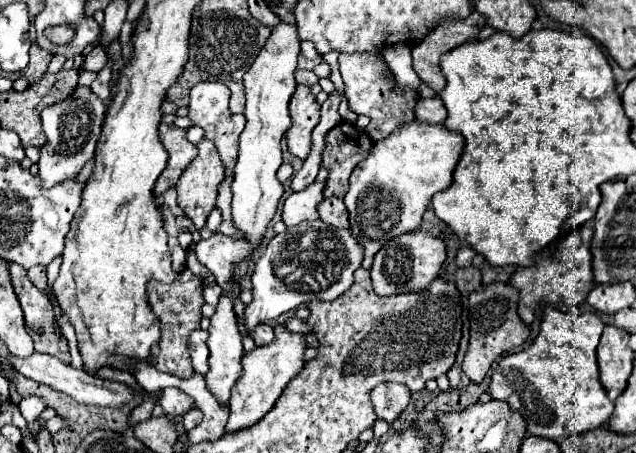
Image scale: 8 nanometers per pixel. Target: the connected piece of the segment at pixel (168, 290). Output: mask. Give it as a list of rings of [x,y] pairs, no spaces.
[[[183,269],[177,275],[177,279],[169,285],[163,285],[159,281],[149,281],[147,291],[149,291],[149,303],[155,311],[155,315],[161,319],[161,333],[163,333],[161,343],[159,343],[159,353],[157,353],[157,357],[151,359],[151,363],[157,371],[171,373],[181,379],[189,379],[193,375],[193,367],[191,367],[191,359],[189,359],[187,341],[189,341],[191,331],[199,329],[201,307],[205,303],[203,283],[189,269]]]

